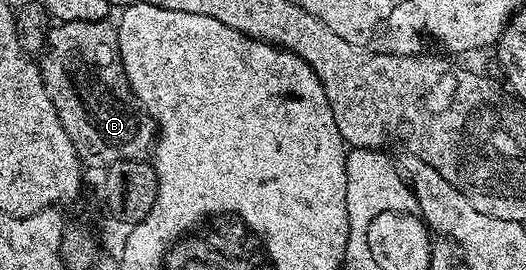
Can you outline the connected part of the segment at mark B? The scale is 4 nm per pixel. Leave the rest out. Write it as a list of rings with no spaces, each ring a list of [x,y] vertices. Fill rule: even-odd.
[[[111,20],[62,21],[53,24],[38,64],[46,95],[50,95],[50,103],[54,103],[54,111],[62,127],[66,127],[66,135],[70,135],[70,143],[74,143],[74,151],[85,166],[93,165],[103,170],[119,161],[142,161],[149,156],[158,132],[156,122],[144,110],[126,79],[118,51],[116,27]]]

